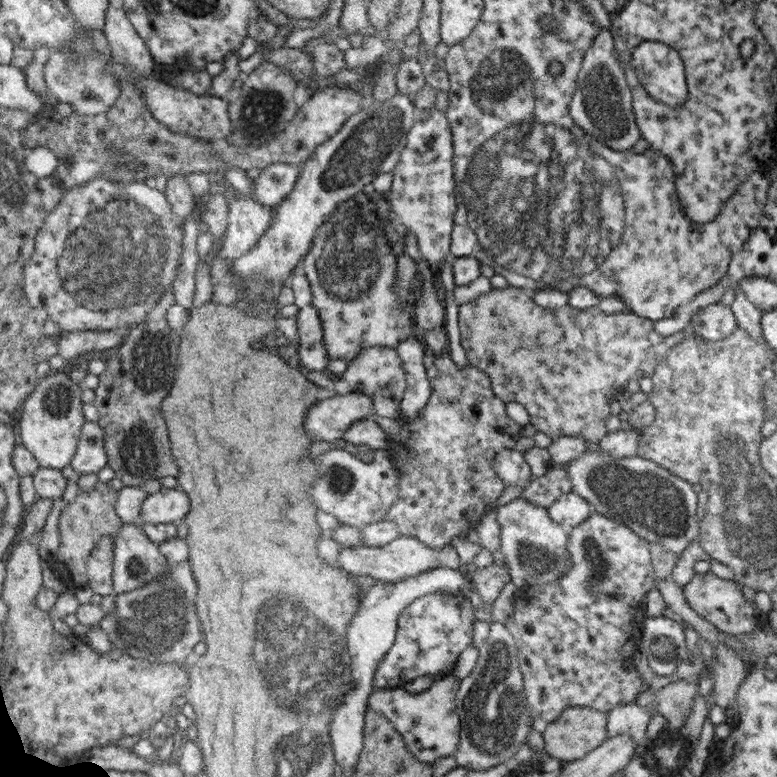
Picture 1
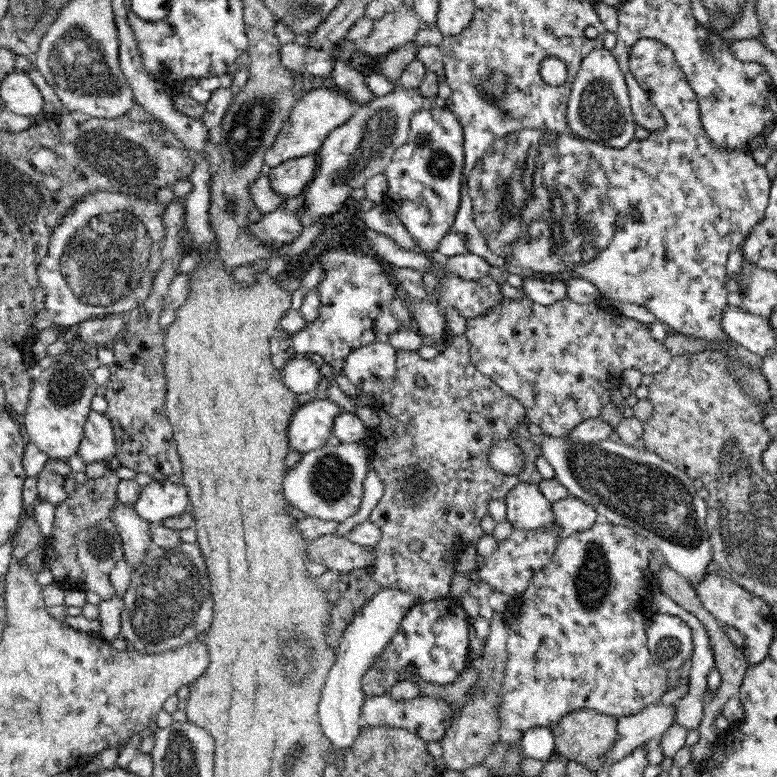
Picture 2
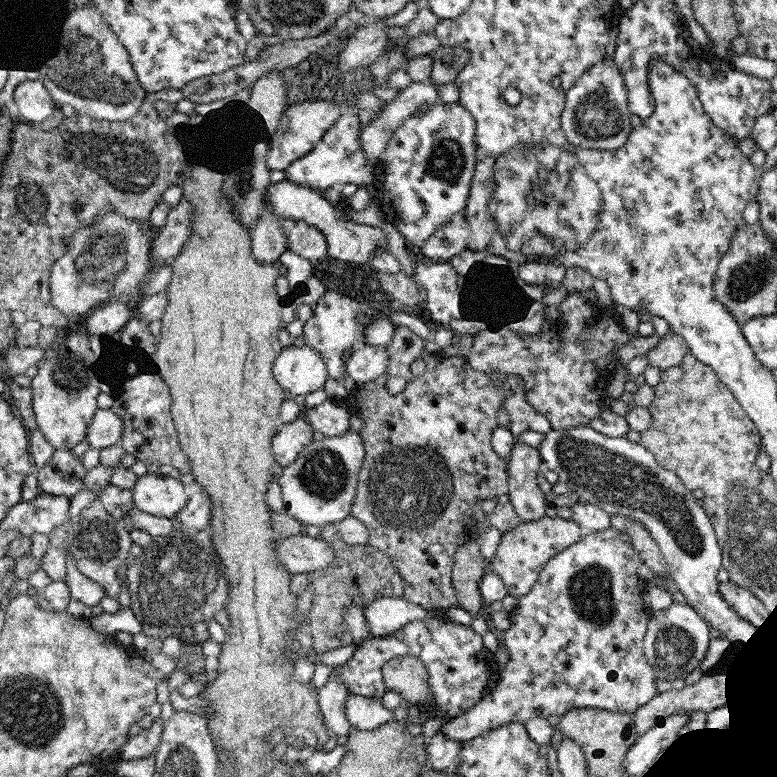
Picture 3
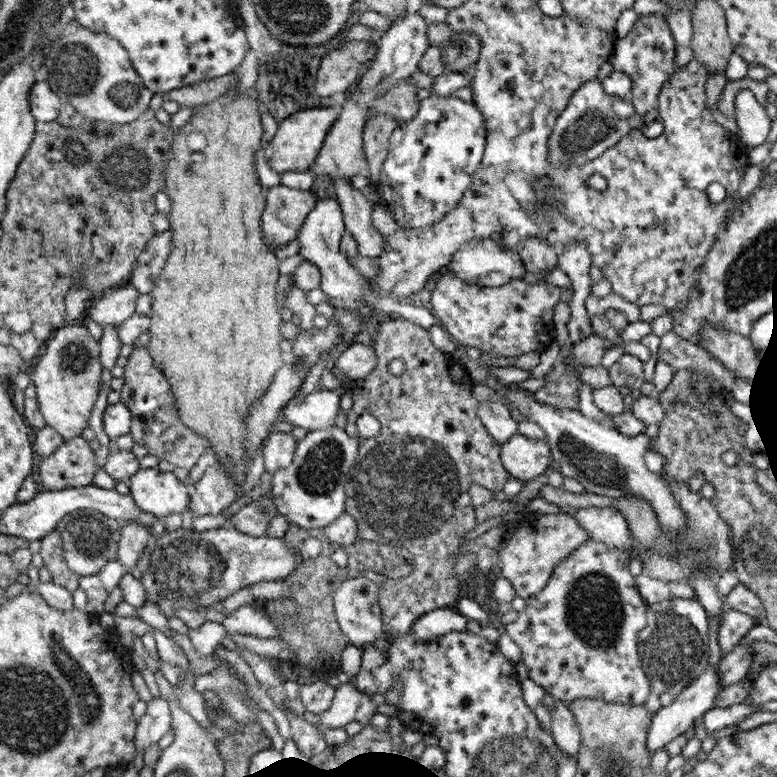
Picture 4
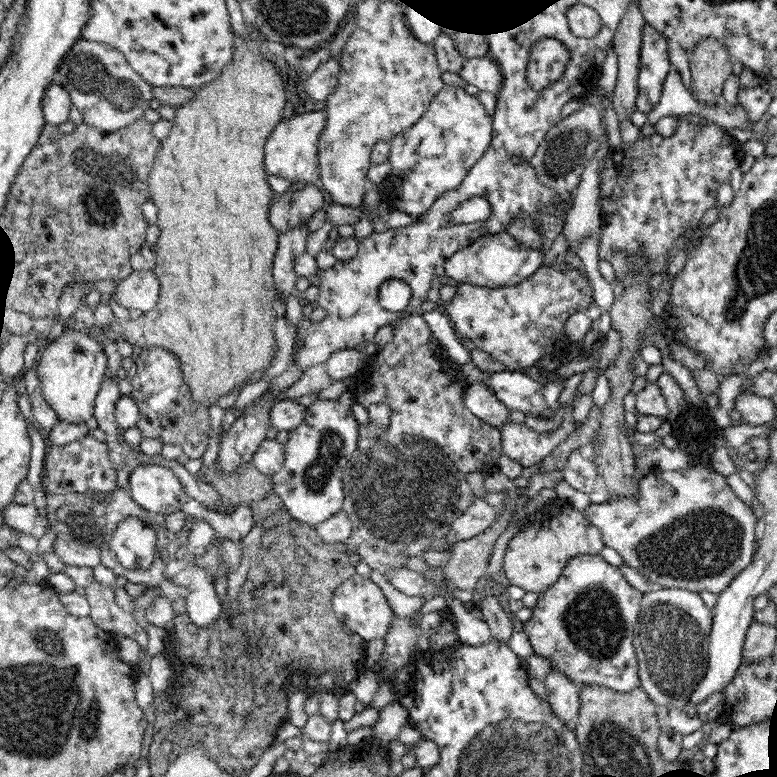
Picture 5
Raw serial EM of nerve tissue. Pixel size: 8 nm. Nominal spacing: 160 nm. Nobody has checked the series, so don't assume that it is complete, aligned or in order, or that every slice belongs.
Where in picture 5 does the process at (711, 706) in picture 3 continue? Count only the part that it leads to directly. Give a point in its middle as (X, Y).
(761, 641)

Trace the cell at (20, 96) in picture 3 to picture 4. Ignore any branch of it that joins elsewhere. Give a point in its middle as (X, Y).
(45, 105)

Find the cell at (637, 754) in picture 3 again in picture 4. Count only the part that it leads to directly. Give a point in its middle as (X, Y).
(670, 722)

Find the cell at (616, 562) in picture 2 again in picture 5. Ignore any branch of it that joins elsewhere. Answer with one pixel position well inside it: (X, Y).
(585, 625)

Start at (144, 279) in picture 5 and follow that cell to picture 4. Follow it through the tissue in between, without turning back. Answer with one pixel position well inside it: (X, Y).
(114, 309)

